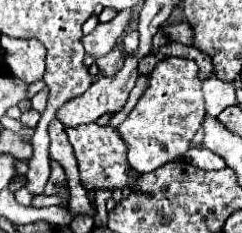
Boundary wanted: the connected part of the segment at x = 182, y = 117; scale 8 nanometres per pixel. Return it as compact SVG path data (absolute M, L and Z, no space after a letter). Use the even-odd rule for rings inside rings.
M168 58L156 64L146 92L140 96L138 104L132 108L126 120L118 126L118 132L128 146L128 162L134 170L144 174L172 160L184 158L206 116L200 86L202 82L198 78L196 62L186 58Z

